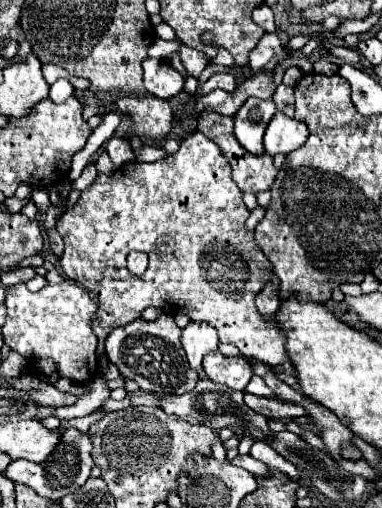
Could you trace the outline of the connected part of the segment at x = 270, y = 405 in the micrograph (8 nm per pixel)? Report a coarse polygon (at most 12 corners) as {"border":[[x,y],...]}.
{"border":[[244,395],[252,411],[268,419],[306,415],[302,405]]}

